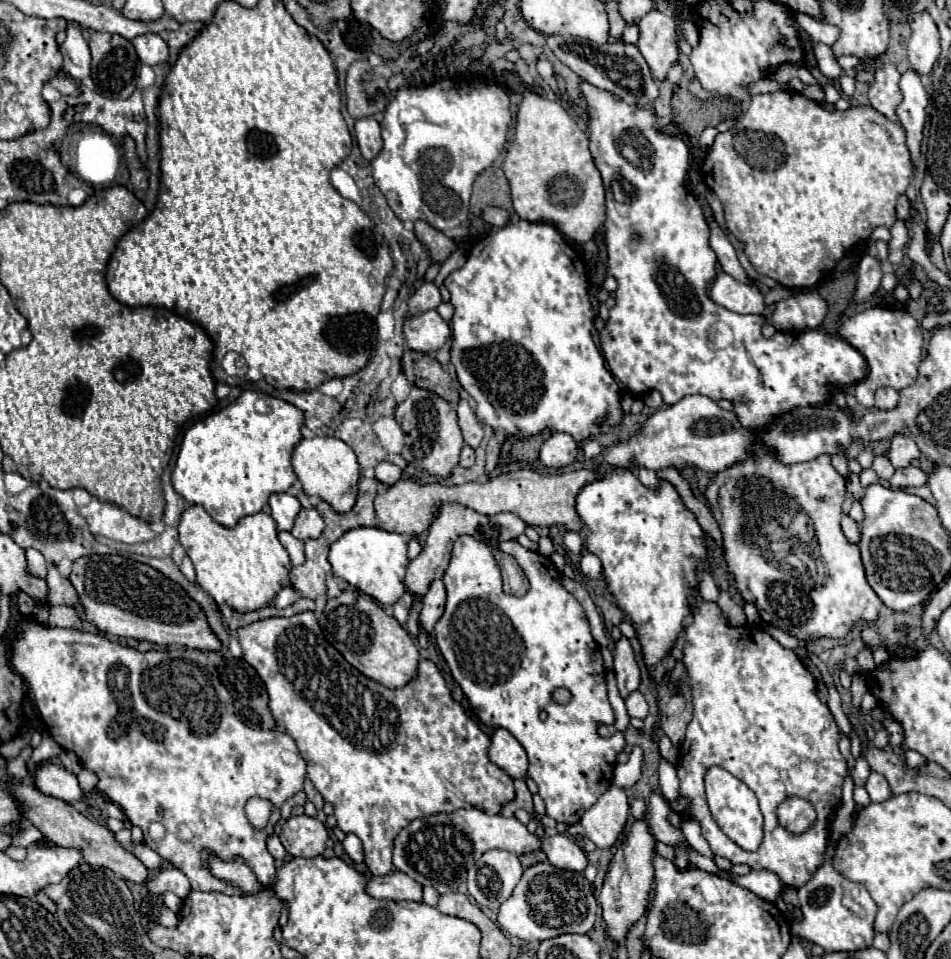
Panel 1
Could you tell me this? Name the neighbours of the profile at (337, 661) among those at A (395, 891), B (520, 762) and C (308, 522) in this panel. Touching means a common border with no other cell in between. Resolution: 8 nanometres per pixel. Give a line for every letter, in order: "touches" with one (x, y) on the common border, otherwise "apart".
A: touches (381, 874)
B: touches (495, 763)
C: apart

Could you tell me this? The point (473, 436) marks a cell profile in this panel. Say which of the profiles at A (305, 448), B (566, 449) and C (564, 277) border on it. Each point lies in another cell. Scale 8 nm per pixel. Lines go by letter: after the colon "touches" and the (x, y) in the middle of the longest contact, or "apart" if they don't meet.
A: apart
B: apart
C: touches (477, 418)

